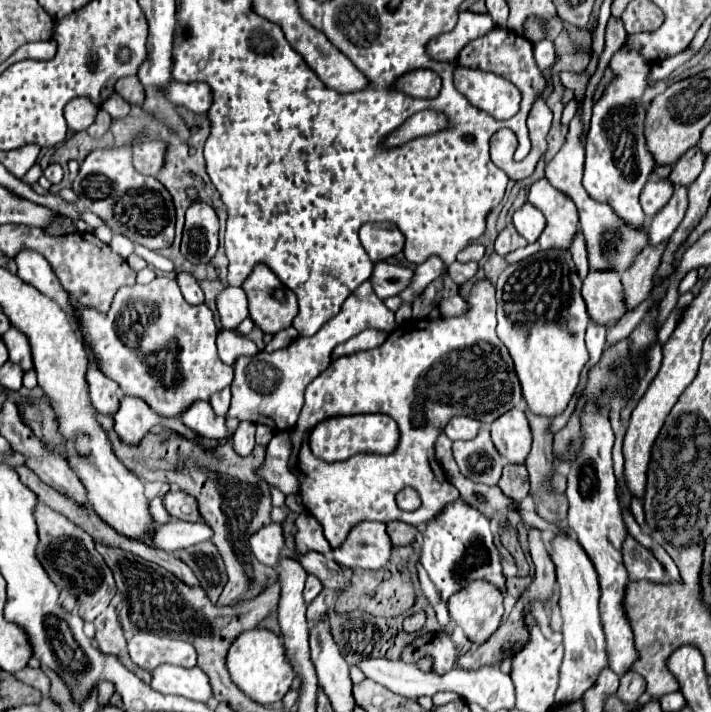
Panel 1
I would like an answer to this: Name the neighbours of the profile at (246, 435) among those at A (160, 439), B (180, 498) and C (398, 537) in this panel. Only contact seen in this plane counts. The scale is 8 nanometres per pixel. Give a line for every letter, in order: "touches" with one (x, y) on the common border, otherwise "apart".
A: touches (237, 452)
B: apart
C: apart

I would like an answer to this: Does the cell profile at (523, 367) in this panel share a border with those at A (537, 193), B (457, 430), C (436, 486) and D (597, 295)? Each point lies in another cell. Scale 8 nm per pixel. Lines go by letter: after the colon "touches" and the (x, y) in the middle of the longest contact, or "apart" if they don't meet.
A: touches (540, 252)
B: apart
C: touches (506, 347)
D: touches (584, 301)

